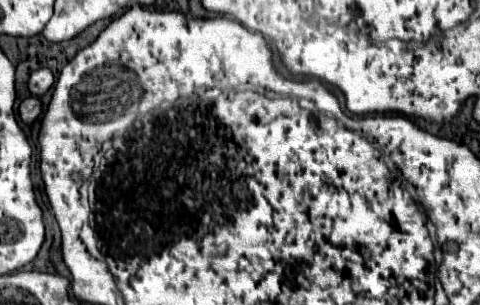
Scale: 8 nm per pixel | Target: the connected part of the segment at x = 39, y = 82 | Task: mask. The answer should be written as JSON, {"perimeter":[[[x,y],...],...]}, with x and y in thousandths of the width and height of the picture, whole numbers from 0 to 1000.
{"perimeter":[[[83,223],[83,230],[67,236],[63,269],[58,269],[58,289],[63,289],[63,302],[67,302],[71,315],[88,315],[88,308],[96,308],[96,302],[104,295],[108,275],[113,275],[113,243],[108,243],[108,230]]]}

